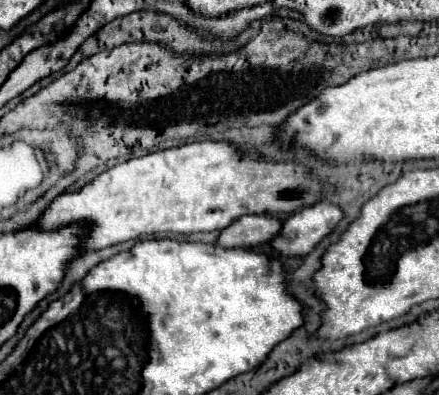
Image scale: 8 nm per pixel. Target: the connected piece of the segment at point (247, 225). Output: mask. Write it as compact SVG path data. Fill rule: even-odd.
M243 215L225 227L219 237L219 247L255 247L267 243L281 229L281 221L271 219L269 215Z

